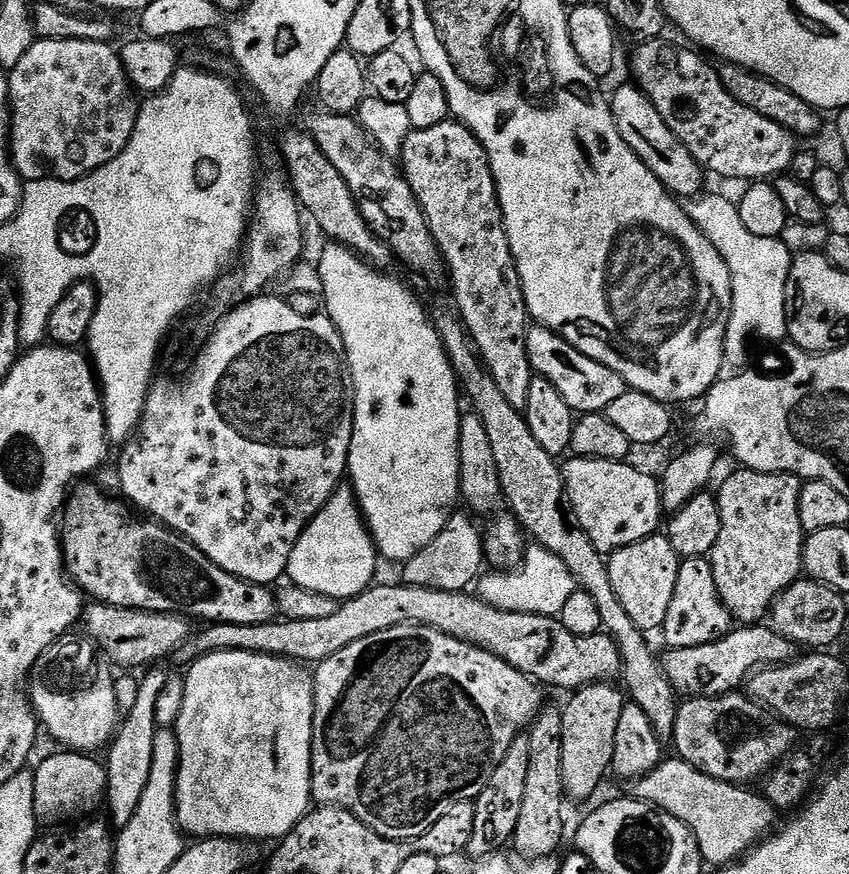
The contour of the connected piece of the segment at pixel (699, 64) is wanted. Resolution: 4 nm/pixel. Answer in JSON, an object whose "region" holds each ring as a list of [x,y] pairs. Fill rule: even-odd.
{"region":[[[668,38],[646,40],[635,45],[636,53],[632,56],[633,77],[631,76],[631,79],[637,88],[641,88],[648,95],[650,102],[658,106],[658,114],[662,114],[666,126],[674,130],[674,134],[684,143],[686,150],[690,150],[690,154],[699,162],[701,168],[711,175],[713,172],[714,175],[721,176],[724,180],[764,182],[769,178],[776,178],[787,173],[791,160],[798,151],[797,137],[782,126],[778,126],[778,122],[770,122],[770,118],[762,118],[762,114],[754,114],[750,106],[742,106],[742,102],[735,100],[724,89],[719,71],[715,67],[711,68],[703,60],[705,57],[699,51],[683,43],[680,44],[671,44]]]}

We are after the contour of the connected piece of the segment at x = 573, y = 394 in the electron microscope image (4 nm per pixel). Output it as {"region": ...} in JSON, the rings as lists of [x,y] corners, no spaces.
{"region":[[[529,327],[526,354],[530,358],[533,373],[550,382],[550,386],[554,386],[554,390],[558,390],[558,394],[566,398],[573,413],[607,413],[610,402],[622,398],[622,394],[629,391],[628,383],[618,374],[614,374],[614,370],[594,362],[594,358],[586,358],[586,354],[570,346],[566,338],[562,338],[557,332],[551,332],[548,328]]]}

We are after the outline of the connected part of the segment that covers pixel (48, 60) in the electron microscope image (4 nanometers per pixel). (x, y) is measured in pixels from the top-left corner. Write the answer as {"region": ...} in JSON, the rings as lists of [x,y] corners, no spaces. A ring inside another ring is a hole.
{"region":[[[37,39],[30,50],[26,50],[22,62],[8,72],[8,151],[21,181],[77,180],[118,158],[118,154],[126,150],[130,134],[134,134],[138,111],[135,98],[120,53],[112,44]]]}

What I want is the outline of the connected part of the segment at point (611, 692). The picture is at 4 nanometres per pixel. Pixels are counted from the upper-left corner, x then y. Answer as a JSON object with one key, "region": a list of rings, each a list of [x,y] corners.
{"region":[[[611,683],[591,684],[588,688],[581,688],[568,705],[563,705],[562,711],[562,782],[564,791],[576,800],[588,800],[600,788],[604,775],[609,775],[612,759],[614,758],[614,733],[618,730],[618,718],[622,718],[622,710],[626,703],[626,696],[619,687]]]}

